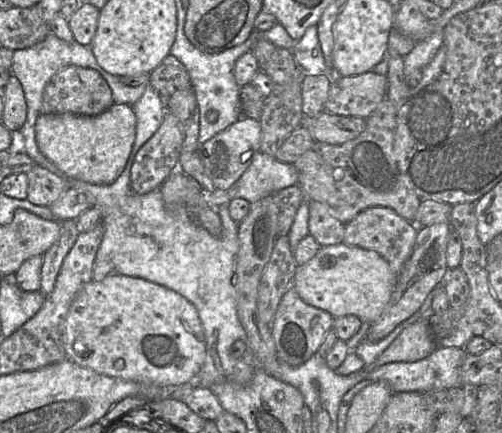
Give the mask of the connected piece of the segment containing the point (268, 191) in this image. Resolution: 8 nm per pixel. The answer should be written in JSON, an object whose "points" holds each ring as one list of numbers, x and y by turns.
{"points":[[258,152,240,179,227,190,227,196,229,201,243,198,254,203,297,183,298,173,293,164]]}

